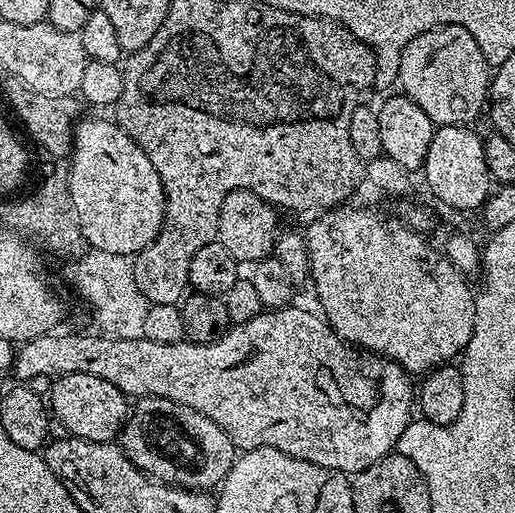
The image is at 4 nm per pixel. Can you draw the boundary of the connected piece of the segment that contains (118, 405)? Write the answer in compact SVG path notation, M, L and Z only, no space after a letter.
M68 374L56 379L48 392L47 405L52 417L66 426L70 436L92 442L113 442L131 413L130 399L115 384L86 374Z

